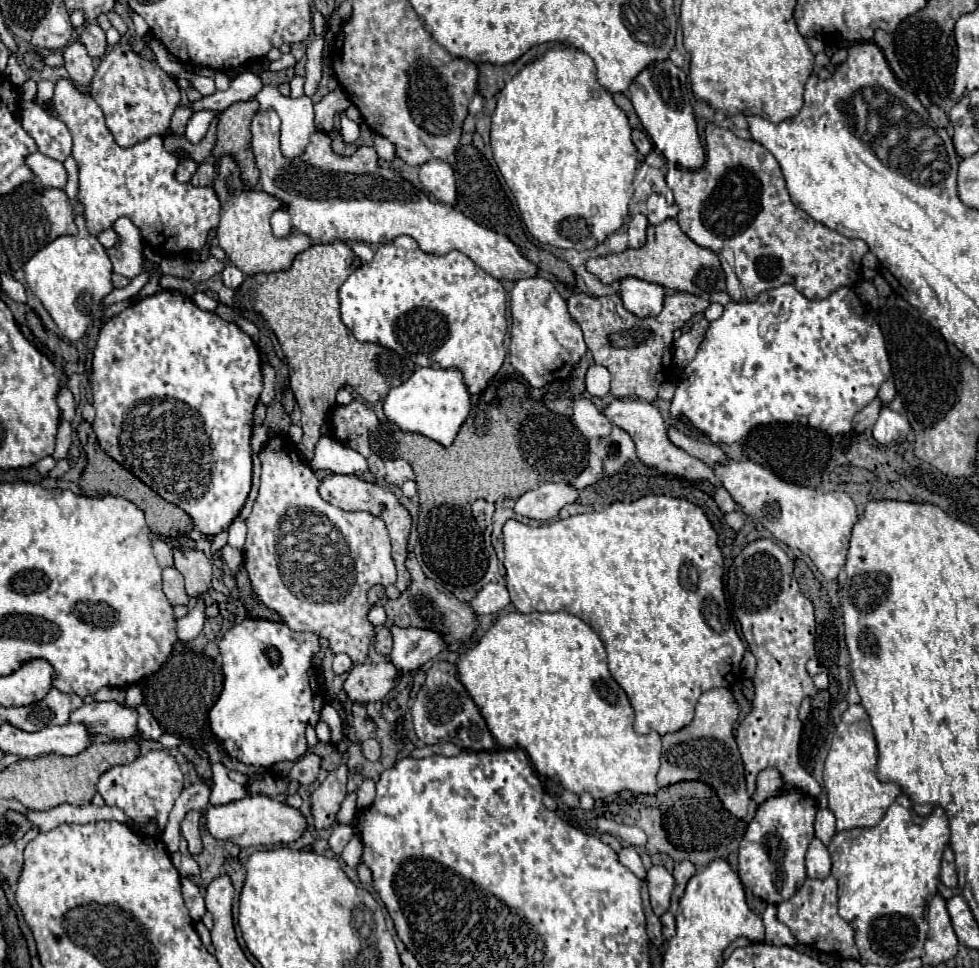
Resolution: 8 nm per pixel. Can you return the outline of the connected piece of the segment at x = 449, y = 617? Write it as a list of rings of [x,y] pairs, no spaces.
[[[409,552],[409,558],[407,558],[407,568],[409,568],[409,572],[411,572],[411,576],[413,576],[413,582],[411,582],[411,586],[409,586],[397,600],[389,600],[389,602],[385,604],[387,618],[389,618],[393,624],[403,626],[403,628],[407,628],[407,626],[417,626],[417,628],[435,630],[435,632],[439,632],[439,634],[445,636],[445,640],[447,640],[447,644],[449,644],[449,650],[457,652],[457,650],[459,650],[459,644],[461,644],[463,640],[467,640],[467,638],[471,636],[471,632],[475,630],[475,626],[477,626],[477,620],[475,620],[477,616],[475,616],[475,612],[469,608],[469,604],[459,602],[459,600],[457,600],[449,590],[445,590],[441,584],[429,580],[429,578],[421,572],[421,568],[419,568],[419,564],[417,564],[417,560],[415,560],[415,556],[413,556],[411,552]]]

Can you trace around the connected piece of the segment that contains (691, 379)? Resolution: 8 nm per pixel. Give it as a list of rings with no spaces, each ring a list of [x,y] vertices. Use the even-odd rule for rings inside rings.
[[[783,284],[779,288],[761,292],[753,302],[733,302],[731,300],[725,306],[721,318],[717,318],[715,322],[709,324],[709,328],[705,332],[705,338],[703,338],[703,342],[701,342],[701,346],[697,350],[697,356],[685,366],[685,370],[681,374],[681,380],[679,380],[677,390],[675,390],[675,396],[671,400],[671,414],[673,414],[673,418],[681,418],[681,414],[683,414],[697,430],[707,434],[713,444],[735,444],[735,442],[741,442],[749,434],[749,430],[753,426],[771,424],[771,422],[801,422],[801,424],[809,424],[813,428],[819,428],[819,430],[835,436],[835,434],[851,432],[853,416],[877,396],[879,386],[889,378],[889,374],[891,374],[891,366],[889,366],[889,356],[887,356],[887,350],[885,350],[885,340],[883,340],[883,334],[879,330],[879,324],[877,324],[873,312],[861,302],[861,298],[857,296],[857,292],[853,288],[839,288],[825,300],[807,300],[805,296],[801,296],[795,290],[795,286]],[[769,314],[775,320],[765,326],[763,320]]]

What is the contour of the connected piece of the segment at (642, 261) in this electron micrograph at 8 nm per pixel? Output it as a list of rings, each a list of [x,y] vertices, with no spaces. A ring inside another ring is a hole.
[[[665,220],[663,224],[647,228],[647,244],[633,250],[627,248],[619,254],[609,254],[603,258],[591,258],[585,262],[587,272],[595,274],[603,284],[613,284],[623,278],[641,278],[647,282],[661,284],[675,292],[689,292],[693,296],[711,296],[725,290],[725,274],[721,270],[715,252],[697,246],[683,230],[679,230],[677,220]]]

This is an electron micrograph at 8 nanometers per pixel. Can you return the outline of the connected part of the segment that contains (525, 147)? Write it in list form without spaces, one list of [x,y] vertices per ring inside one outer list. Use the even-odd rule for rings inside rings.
[[[561,48],[561,50],[549,50],[543,58],[535,60],[533,64],[527,64],[519,74],[515,74],[505,88],[499,92],[497,98],[497,108],[493,112],[491,118],[491,150],[495,156],[495,162],[509,186],[509,190],[515,194],[517,206],[521,210],[521,218],[527,226],[527,230],[531,232],[533,238],[537,238],[541,244],[549,244],[555,248],[567,248],[567,250],[589,250],[589,248],[597,248],[611,232],[615,232],[617,228],[621,228],[623,218],[629,212],[629,202],[633,198],[633,176],[637,170],[637,158],[639,152],[631,142],[631,126],[627,122],[627,116],[623,110],[617,108],[617,104],[613,102],[613,96],[597,82],[595,76],[595,62],[591,56],[587,56],[581,50],[575,48]]]

